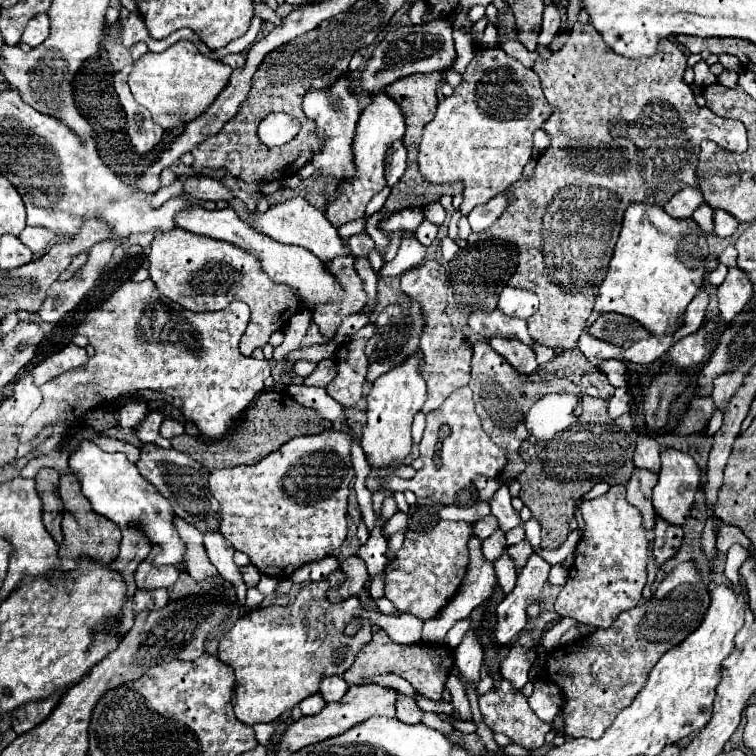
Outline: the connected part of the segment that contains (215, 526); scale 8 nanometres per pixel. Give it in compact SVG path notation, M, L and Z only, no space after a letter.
M145 444L137 468L171 502L181 520L193 524L201 534L205 534L205 530L219 532L219 506L209 494L209 470L205 470L201 462L195 462L179 450L163 450L157 444Z

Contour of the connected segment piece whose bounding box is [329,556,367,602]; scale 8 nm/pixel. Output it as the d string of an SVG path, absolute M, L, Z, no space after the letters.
M351 556L351 558L343 560L341 570L345 572L345 582L341 582L341 586L337 586L337 590L329 590L329 602L341 602L363 590L363 584L367 578L367 568L361 558Z

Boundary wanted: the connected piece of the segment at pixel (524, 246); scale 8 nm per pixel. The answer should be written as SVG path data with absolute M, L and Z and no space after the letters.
M585 24L585 28L585 32L571 30L567 42L559 52L553 52L547 62L541 58L535 62L533 70L541 80L545 98L553 106L553 116L543 124L543 130L549 132L553 140L537 160L535 176L531 180L519 180L509 188L515 194L511 206L519 206L519 210L525 212L525 236L519 234L517 270L507 284L537 292L541 312L527 320L529 334L555 352L573 350L577 346L577 338L593 312L599 284L609 268L627 206L643 202L663 208L665 202L685 186L699 188L695 168L699 144L705 138L729 152L747 150L747 130L741 122L719 118L709 108L697 106L691 88L683 82L687 56L677 44L665 38L659 42L653 58L631 60L609 50L591 24Z

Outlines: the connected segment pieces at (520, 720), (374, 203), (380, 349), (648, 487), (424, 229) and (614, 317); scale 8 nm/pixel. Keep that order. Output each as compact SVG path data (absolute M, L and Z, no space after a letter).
M505 679L502 680L500 688L491 688L489 692L479 696L479 710L485 724L493 732L507 734L515 740L515 744L521 744L529 752L539 750L545 744L545 734L553 728L551 722L543 722L541 718L537 718L537 714L533 714L533 710L527 706L527 697L520 690L513 690L511 683Z
M385 188L385 190L381 190L369 204L367 204L367 216L371 216L371 214L375 214L375 212L379 212L381 208L383 208L383 204L385 204L385 200L387 200L387 196L389 196L389 188Z
M409 298L409 310L405 310L403 306L397 306L397 304L389 304L375 318L377 332L365 344L365 354L369 354L369 378L367 378L367 382L373 384L381 374L393 370L393 366L399 366L405 358L417 354L423 326L425 326L425 322L423 322L421 306L415 298Z
M635 470L627 484L627 502L641 512L645 530L653 530L657 518L651 504L651 492L655 484L657 484L657 474L651 474L649 470Z
M423 220L423 222L417 226L415 236L417 236L417 240L419 240L423 246L431 246L431 244L435 242L435 238L437 238L437 230L439 230L439 226L435 226L435 224L429 222L429 220Z
M601 314L589 328L589 334L593 338L611 342L621 348L629 348L635 340L647 338L649 332L635 322L633 318L621 316L621 314Z

